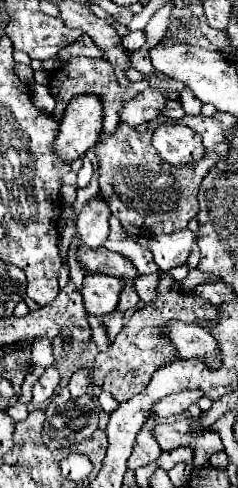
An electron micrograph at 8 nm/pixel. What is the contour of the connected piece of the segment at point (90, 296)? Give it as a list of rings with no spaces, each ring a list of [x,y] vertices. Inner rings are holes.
[[[86,273],[82,297],[84,297],[84,309],[88,315],[104,317],[106,313],[112,313],[118,305],[118,293],[122,291],[122,281],[118,277],[102,277],[102,273]]]

